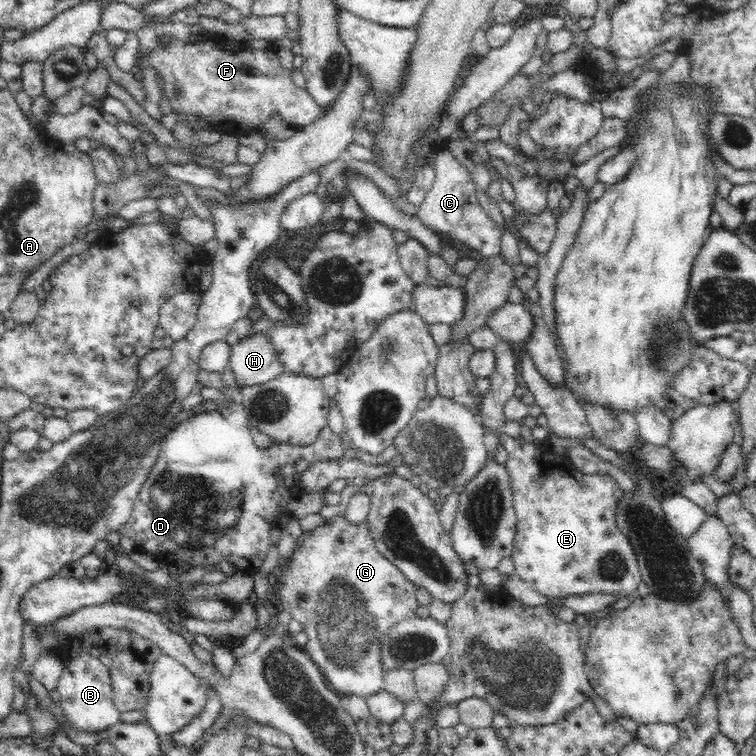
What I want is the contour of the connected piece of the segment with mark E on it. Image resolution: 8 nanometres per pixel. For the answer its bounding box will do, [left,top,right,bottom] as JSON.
[498,434,641,600]

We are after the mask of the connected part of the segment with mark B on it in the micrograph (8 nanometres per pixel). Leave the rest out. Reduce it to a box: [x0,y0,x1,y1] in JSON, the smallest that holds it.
[57,650,121,733]

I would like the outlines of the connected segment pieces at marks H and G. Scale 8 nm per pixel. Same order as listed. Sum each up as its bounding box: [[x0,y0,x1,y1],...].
[[231,334,286,386],[278,516,418,699]]

